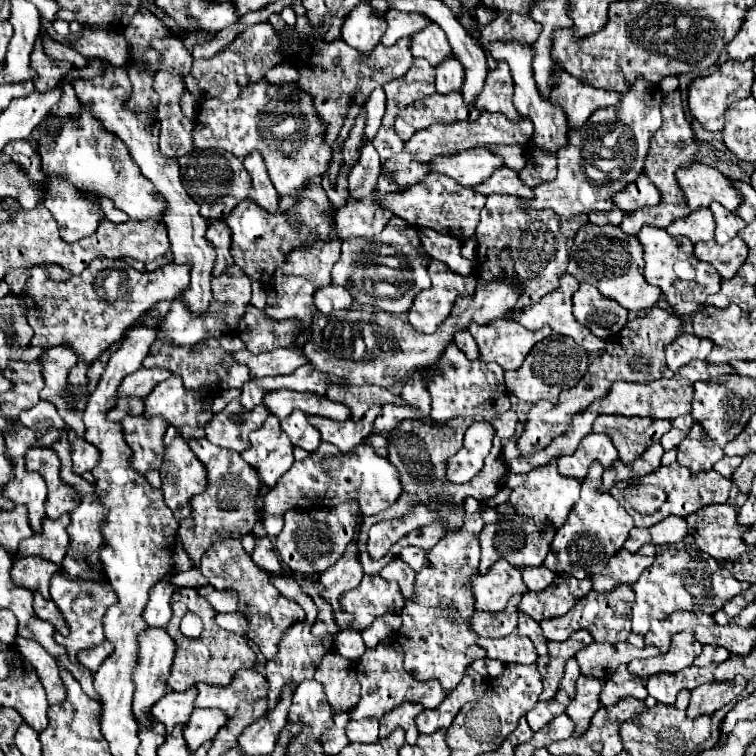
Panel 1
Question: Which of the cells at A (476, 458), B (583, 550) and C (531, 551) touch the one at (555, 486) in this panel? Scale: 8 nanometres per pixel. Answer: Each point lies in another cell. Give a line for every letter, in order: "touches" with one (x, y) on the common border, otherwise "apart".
A: apart
B: touches (571, 509)
C: touches (535, 523)

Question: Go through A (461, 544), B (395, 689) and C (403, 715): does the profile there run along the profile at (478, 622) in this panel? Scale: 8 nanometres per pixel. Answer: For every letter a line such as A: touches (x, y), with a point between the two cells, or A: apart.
A: touches (471, 629)
B: apart
C: apart

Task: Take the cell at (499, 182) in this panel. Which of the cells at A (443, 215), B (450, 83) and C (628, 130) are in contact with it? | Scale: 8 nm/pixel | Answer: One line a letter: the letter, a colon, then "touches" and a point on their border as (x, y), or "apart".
A: touches (480, 192)
B: apart
C: touches (529, 198)

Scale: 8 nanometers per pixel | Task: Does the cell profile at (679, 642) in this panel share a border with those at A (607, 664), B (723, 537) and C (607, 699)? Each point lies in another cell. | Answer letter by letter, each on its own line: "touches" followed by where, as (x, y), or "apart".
A: touches (643, 658)
B: apart
C: touches (633, 674)

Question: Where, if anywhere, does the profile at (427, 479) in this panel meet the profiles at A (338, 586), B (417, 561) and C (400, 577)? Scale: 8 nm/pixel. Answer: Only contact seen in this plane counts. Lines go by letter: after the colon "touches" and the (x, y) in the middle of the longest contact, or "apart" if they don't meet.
A: touches (358, 546)
B: touches (411, 545)
C: touches (386, 563)

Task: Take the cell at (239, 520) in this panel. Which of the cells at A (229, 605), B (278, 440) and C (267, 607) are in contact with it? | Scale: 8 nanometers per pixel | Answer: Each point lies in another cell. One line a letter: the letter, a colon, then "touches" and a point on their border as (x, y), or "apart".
A: apart
B: touches (250, 464)
C: touches (215, 543)

